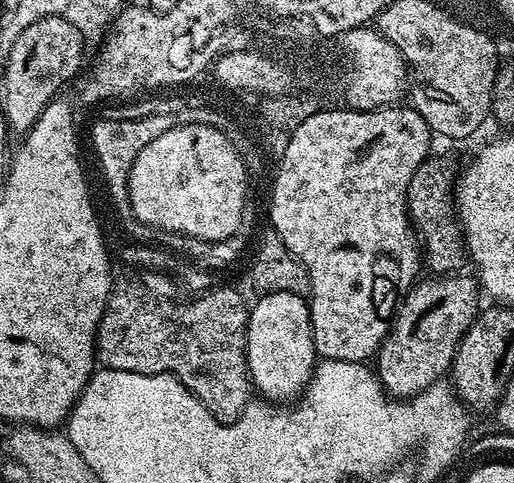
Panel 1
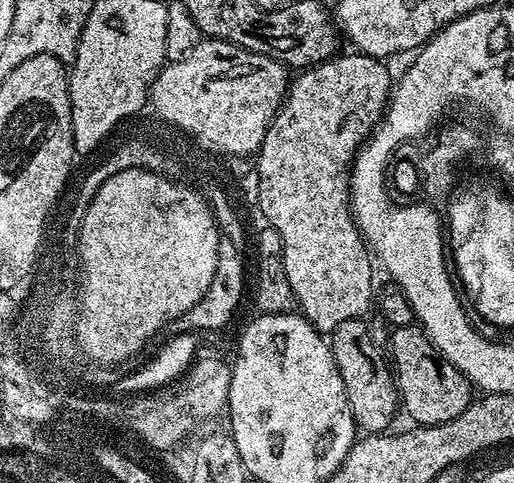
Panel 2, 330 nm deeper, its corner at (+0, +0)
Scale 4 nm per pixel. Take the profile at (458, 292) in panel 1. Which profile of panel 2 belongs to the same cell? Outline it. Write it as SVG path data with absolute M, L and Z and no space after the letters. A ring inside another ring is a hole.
M360 320L342 322L342 326L330 333L330 347L357 429L364 434L380 434L390 429L392 419L398 411L396 377L385 353L383 356L379 346L372 341L367 326Z

